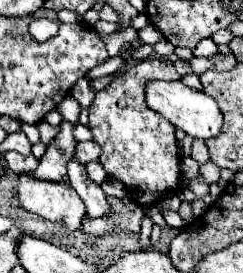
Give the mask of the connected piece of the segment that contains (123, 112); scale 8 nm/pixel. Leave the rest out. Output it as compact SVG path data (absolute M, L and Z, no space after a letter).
M150 58L136 62L126 72L120 72L110 86L96 92L92 106L88 108L88 128L94 134L94 142L100 144L100 162L108 176L120 180L128 196L140 206L150 206L162 200L166 194L178 192L180 182L180 154L174 136L174 126L152 112L144 100L144 88L152 80L180 80L170 60Z

